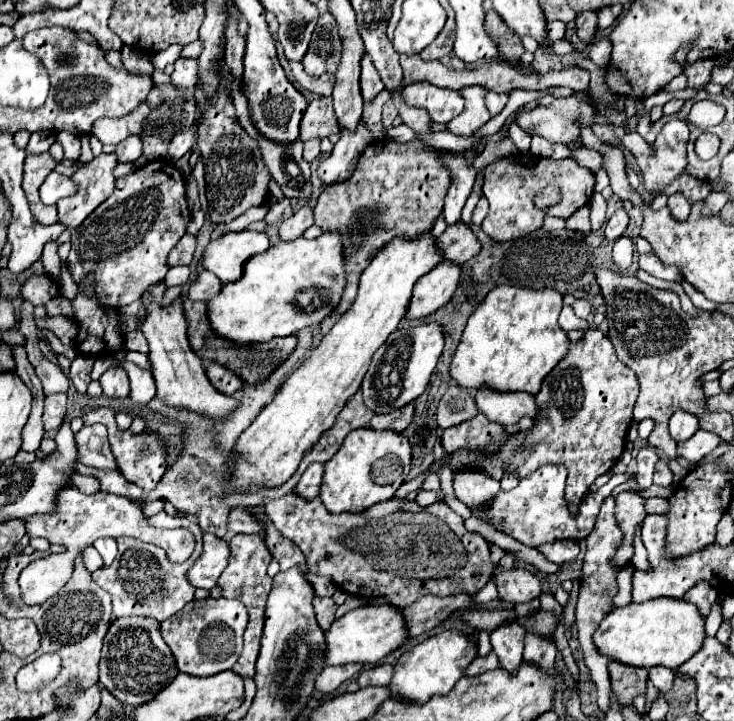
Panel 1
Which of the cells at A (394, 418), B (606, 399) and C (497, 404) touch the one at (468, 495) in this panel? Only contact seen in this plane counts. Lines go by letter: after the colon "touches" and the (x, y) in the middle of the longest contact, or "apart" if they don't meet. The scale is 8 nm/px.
A: apart
B: touches (479, 470)
C: apart

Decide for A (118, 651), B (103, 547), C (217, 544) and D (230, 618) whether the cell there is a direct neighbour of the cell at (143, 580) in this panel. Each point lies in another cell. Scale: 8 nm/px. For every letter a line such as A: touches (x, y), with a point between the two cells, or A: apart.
A: touches (139, 615)
B: touches (115, 555)
C: touches (193, 563)
D: touches (177, 612)

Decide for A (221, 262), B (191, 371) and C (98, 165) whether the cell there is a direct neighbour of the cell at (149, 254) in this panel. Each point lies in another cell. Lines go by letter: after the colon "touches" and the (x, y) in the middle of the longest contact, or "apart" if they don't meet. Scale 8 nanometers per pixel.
A: apart
B: touches (148, 288)
C: touches (97, 206)

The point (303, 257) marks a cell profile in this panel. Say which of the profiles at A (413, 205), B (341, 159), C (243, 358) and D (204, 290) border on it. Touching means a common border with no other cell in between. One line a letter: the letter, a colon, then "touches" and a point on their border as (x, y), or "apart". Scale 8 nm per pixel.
A: touches (343, 267)
B: apart
C: touches (234, 341)
D: touches (216, 294)

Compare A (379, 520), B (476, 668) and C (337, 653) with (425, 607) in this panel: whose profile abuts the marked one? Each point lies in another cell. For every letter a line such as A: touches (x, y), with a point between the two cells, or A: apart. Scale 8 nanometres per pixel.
A: touches (435, 595)
B: apart
C: touches (404, 623)

